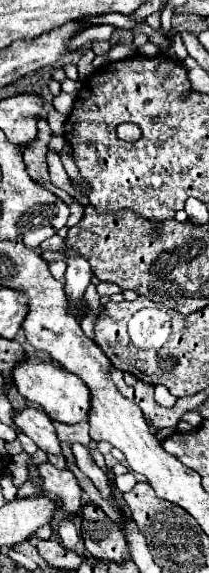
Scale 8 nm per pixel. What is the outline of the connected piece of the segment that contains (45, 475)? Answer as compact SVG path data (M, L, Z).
M49 461L41 463L37 469L39 469L41 479L43 479L43 489L49 491L49 493L57 493L57 497L61 497L63 509L67 513L77 513L79 507L81 507L83 491L79 487L75 475L71 471L57 469Z

